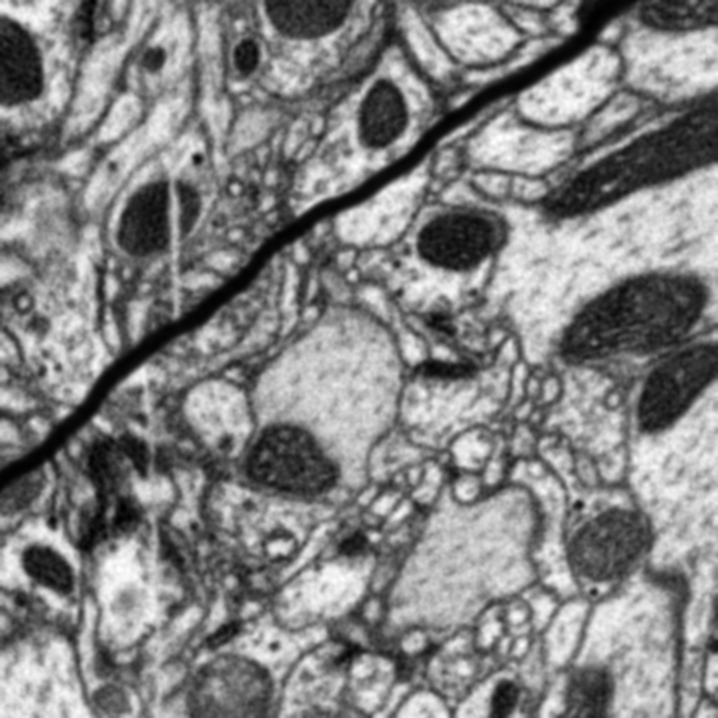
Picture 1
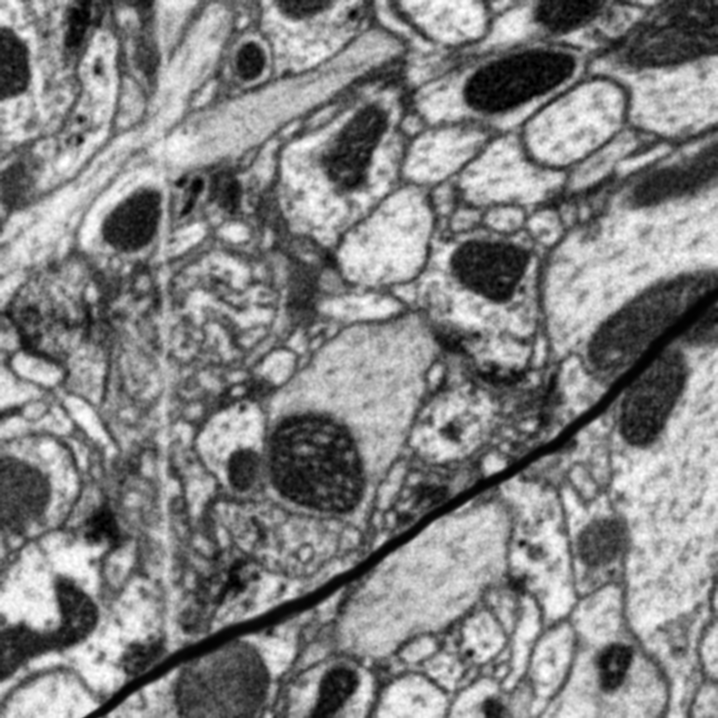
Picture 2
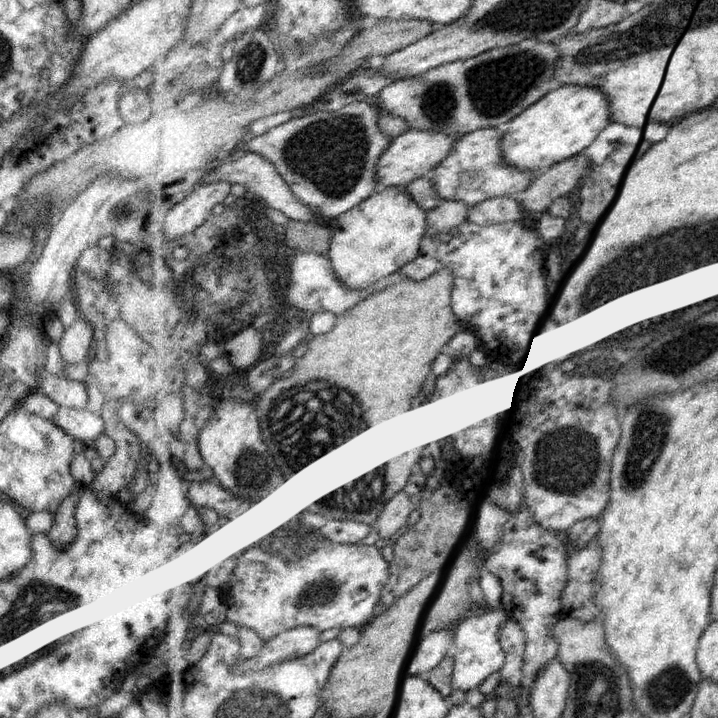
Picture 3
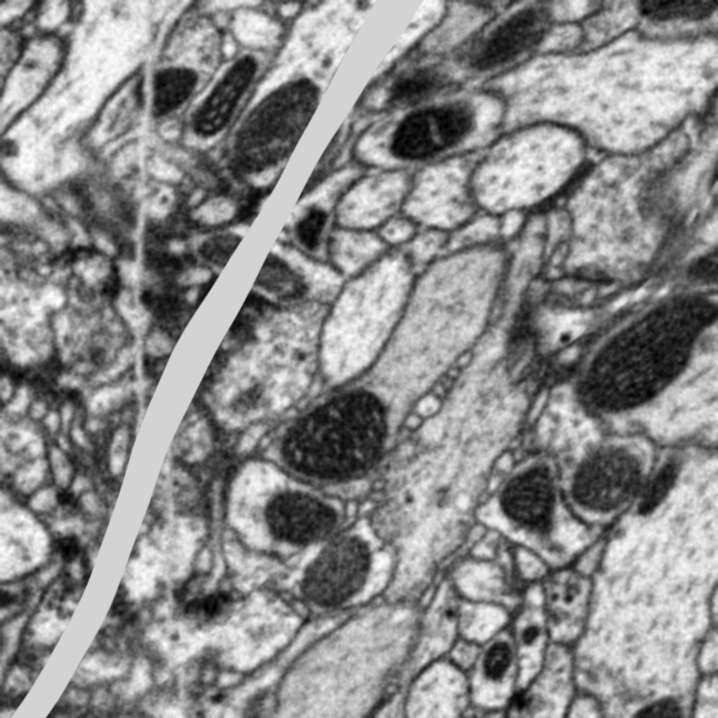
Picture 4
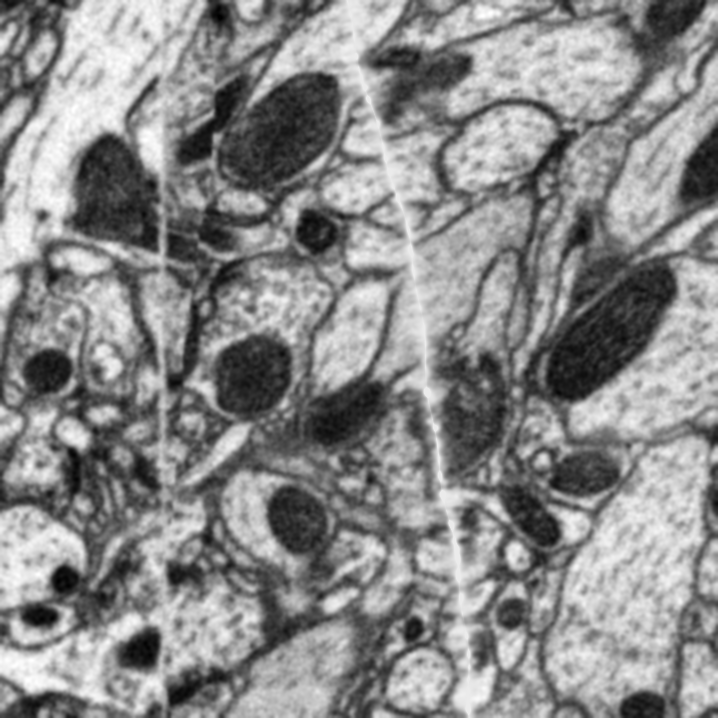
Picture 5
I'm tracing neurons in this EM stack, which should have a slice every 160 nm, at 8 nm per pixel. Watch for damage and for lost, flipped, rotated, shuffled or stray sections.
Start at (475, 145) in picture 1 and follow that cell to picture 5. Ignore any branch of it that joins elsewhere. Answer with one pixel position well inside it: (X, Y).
(414, 162)

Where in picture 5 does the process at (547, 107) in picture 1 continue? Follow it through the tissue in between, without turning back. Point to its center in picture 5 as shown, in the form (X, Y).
(510, 141)

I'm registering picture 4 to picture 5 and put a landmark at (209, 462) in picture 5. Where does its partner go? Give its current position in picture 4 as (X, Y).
(217, 483)

